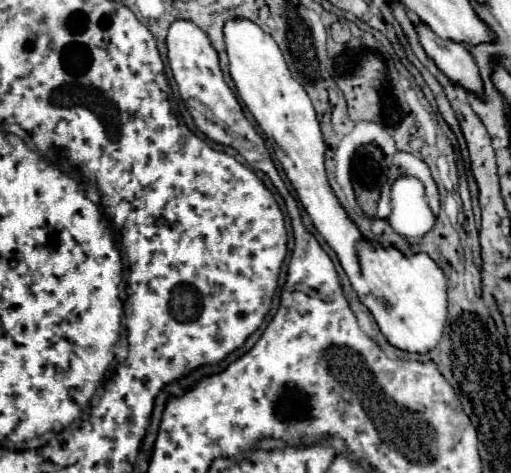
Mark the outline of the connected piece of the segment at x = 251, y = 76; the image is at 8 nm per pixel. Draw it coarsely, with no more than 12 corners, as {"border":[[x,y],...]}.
{"border":[[225,21],[229,73],[385,339],[427,353],[443,271],[375,251],[327,183],[305,89],[255,21]]}

